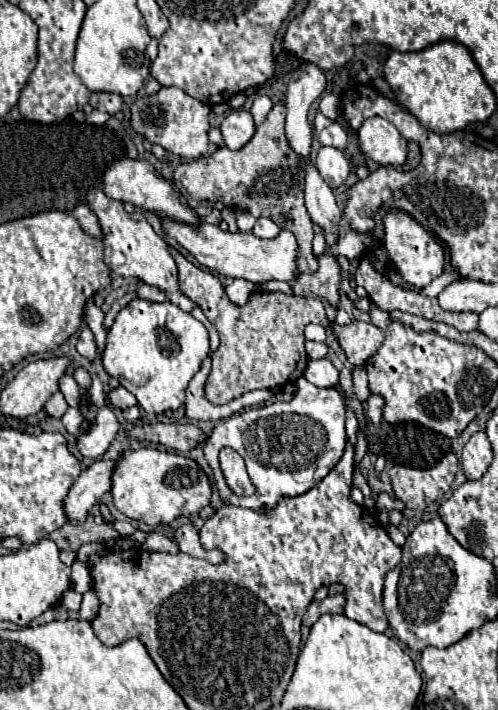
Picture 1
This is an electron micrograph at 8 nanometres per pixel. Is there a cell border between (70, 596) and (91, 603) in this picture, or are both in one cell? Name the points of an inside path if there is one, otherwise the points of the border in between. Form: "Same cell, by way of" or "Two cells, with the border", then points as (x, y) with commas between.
Two cells, with the border (76, 615), (80, 610), (82, 604), (82, 595)

